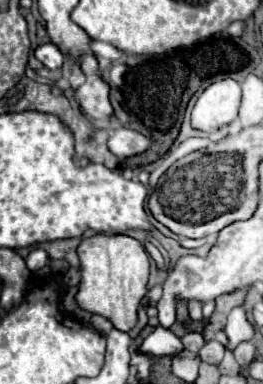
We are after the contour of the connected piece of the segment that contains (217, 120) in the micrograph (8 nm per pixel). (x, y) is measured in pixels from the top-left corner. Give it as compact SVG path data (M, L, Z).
M219 80L205 88L191 112L191 126L201 132L213 132L237 118L241 102L241 84L237 80Z

